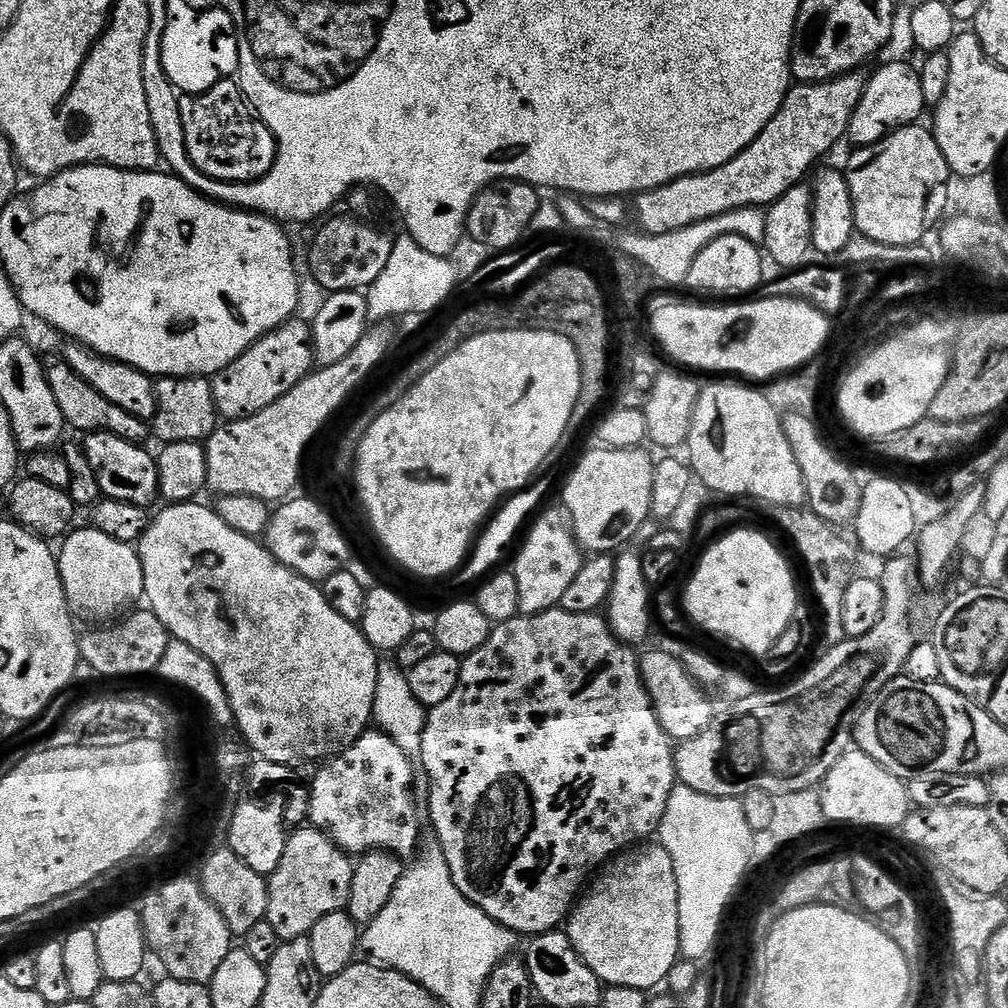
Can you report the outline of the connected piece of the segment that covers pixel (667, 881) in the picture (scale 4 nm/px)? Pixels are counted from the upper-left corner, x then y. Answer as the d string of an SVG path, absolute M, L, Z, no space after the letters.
M652 843L619 853L591 881L590 887L577 899L566 920L566 931L570 942L574 942L574 950L578 950L582 962L586 962L586 966L590 966L590 970L594 970L594 974L598 974L605 985L652 990L655 984L663 985L667 981L670 970L680 956L678 882L674 874L674 862L670 862L670 854L663 844Z

